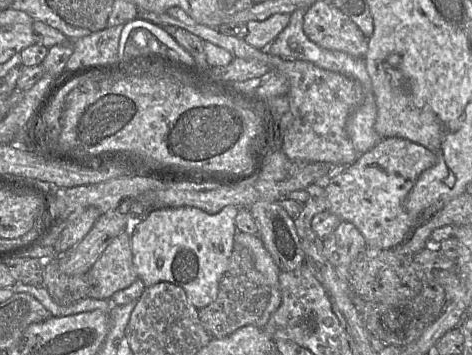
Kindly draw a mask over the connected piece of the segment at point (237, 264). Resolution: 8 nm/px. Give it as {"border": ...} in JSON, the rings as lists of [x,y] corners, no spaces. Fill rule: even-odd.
{"border":[[[234,242],[228,266],[219,282],[216,299],[204,308],[198,309],[199,319],[212,338],[221,339],[247,325],[255,324],[261,317],[270,298],[270,287],[255,267],[251,252]]]}

